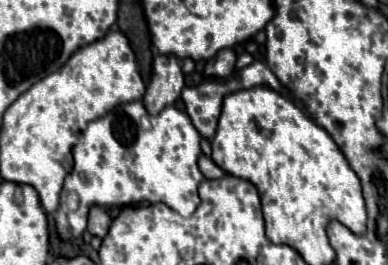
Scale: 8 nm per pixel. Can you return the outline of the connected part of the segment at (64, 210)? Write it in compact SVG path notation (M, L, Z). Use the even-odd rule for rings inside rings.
M141 101L119 105L91 121L75 143L75 167L65 179L55 217L55 227L63 241L83 235L91 205L123 207L147 201L165 203L183 217L195 213L199 205L197 185L205 179L197 167L201 155L199 131L195 131L187 113L173 105L165 107L159 115L149 115L149 125L143 125L145 115L147 111Z

